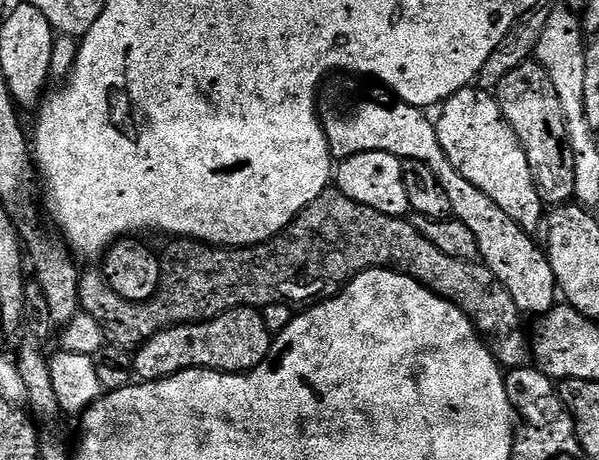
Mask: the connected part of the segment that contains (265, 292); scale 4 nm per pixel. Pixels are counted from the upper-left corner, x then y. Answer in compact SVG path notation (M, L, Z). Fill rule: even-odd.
M335 189L323 191L318 198L310 201L310 205L306 205L306 209L302 209L302 213L296 215L296 219L284 231L280 231L272 239L266 240L265 243L255 243L252 247L218 247L210 243L202 243L198 239L191 237L180 237L175 241L169 242L165 251L162 251L162 277L158 289L154 293L154 297L150 297L146 301L139 303L138 301L126 301L126 297L122 297L118 293L114 293L114 289L110 289L110 285L106 281L103 270L96 271L85 270L80 277L80 305L83 314L94 317L94 321L98 321L98 325L102 325L105 336L117 347L127 347L129 349L139 349L140 346L150 337L154 337L159 331L165 331L168 327L179 327L186 323L202 323L206 319L213 319L227 311L233 311L239 307L255 307L263 309L271 303L291 303L293 305L312 305L317 301L323 300L325 297L340 294L345 287L351 283L354 277L358 277L363 271L372 271L375 267L385 269L391 268L393 271L398 271L402 275L409 275L411 279L416 279L424 287L428 287L435 295L440 295L443 299L451 301L455 307L462 308L469 319L476 324L477 331L486 340L489 349L492 350L492 355L497 359L501 368L511 369L514 367L527 367L533 362L532 344L530 342L529 332L524 331L525 316L518 309L518 305L514 305L514 297L510 297L510 293L506 289L506 285L502 285L502 281L498 281L498 277L494 277L494 273L483 262L473 261L470 259L455 259L454 257L446 257L446 253L442 253L442 249L430 245L430 241L426 241L426 237L422 237L422 233L418 233L418 229L404 217L390 217L386 213L378 213L378 209L370 209L366 205L362 205L358 201L354 201L350 197L346 197L343 193Z

